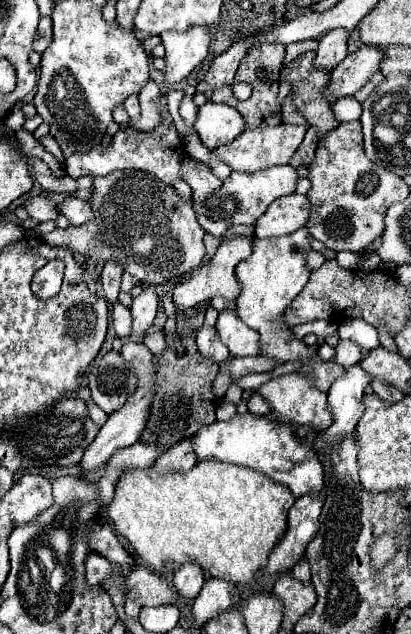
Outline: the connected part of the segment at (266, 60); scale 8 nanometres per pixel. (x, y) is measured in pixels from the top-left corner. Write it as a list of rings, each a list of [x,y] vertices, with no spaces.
[[[260,44],[260,46],[252,46],[246,56],[242,58],[234,82],[246,82],[252,86],[252,96],[244,102],[236,100],[232,94],[232,86],[222,86],[218,90],[214,90],[212,94],[212,102],[222,102],[228,104],[232,108],[236,108],[244,120],[246,120],[246,128],[258,128],[258,126],[278,126],[282,122],[282,114],[280,114],[280,106],[276,102],[276,94],[278,94],[278,84],[280,84],[280,70],[284,64],[284,56],[286,50],[282,44]]]

